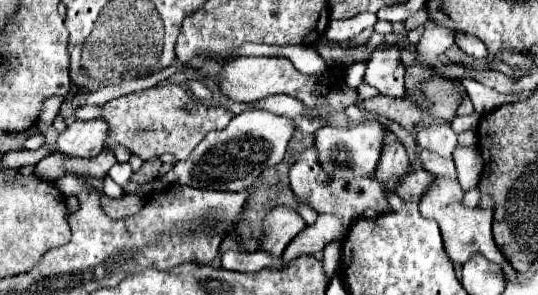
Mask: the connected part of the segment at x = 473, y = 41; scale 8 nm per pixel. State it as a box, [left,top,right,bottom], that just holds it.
[455,32,488,58]

